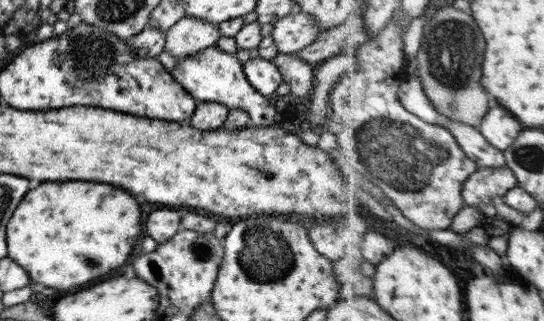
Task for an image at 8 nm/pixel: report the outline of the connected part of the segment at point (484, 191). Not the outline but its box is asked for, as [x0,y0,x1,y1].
[463,167,520,210]

